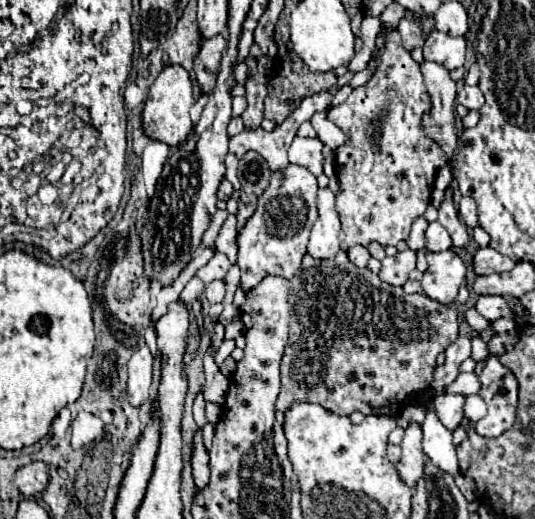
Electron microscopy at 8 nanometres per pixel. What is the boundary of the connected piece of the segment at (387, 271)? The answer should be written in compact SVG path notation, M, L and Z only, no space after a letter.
M404 250L398 252L396 256L388 256L382 260L382 270L380 270L380 280L388 282L392 286L404 286L408 280L408 274L416 268L416 252L414 250Z

